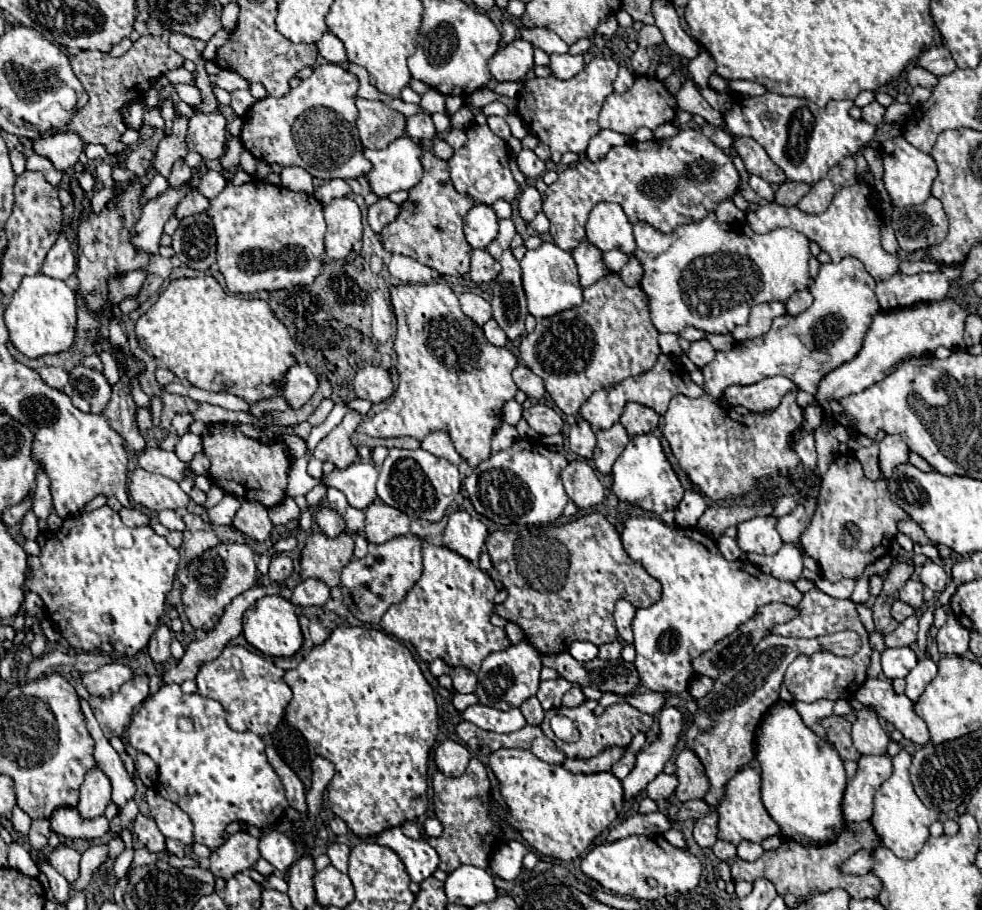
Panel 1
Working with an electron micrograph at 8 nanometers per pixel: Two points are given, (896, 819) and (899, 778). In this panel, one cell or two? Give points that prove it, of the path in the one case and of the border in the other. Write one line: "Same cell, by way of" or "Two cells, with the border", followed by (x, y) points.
Same cell, by way of (901, 813)

